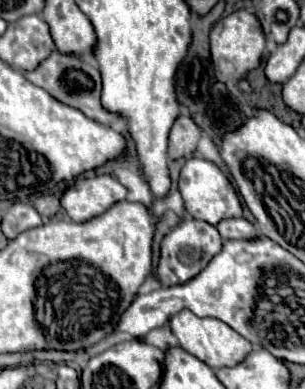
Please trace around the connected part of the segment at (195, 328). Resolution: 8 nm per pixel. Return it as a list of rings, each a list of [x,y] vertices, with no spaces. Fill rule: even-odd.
[[[183,309],[179,313],[175,313],[169,319],[171,331],[177,337],[179,345],[195,355],[197,359],[201,359],[203,363],[207,363],[211,369],[221,369],[221,367],[233,367],[237,363],[241,363],[245,359],[245,355],[249,355],[253,351],[253,345],[241,337],[239,333],[235,333],[227,323],[215,319],[215,317],[197,317],[195,313],[191,313],[189,309]]]

